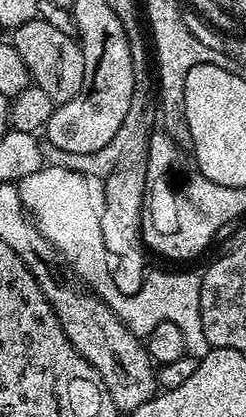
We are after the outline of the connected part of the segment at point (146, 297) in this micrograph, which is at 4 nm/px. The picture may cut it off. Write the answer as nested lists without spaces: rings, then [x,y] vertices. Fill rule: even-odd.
[[[44,165],[41,170],[20,179],[17,185],[24,208],[29,211],[39,231],[51,242],[61,258],[75,269],[74,277],[84,287],[90,288],[104,302],[107,302],[109,308],[113,308],[115,315],[135,335],[146,336],[162,322],[177,324],[177,328],[181,328],[181,333],[185,335],[188,355],[196,360],[206,356],[209,347],[205,328],[201,328],[201,308],[199,307],[201,278],[198,273],[170,274],[167,270],[155,270],[142,279],[138,290],[124,292],[109,270],[107,274],[109,255],[105,236],[101,232],[103,216],[96,191],[95,194],[91,191],[92,179],[86,174],[78,174],[69,168]]]

